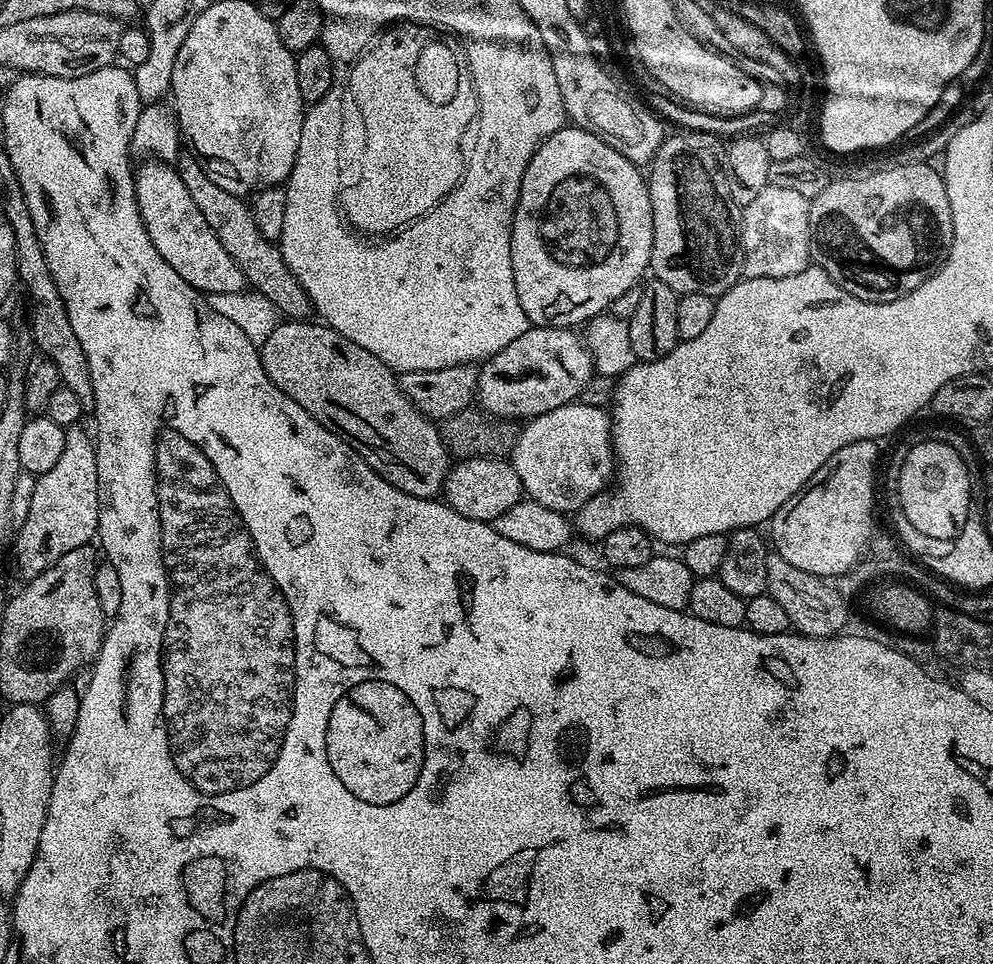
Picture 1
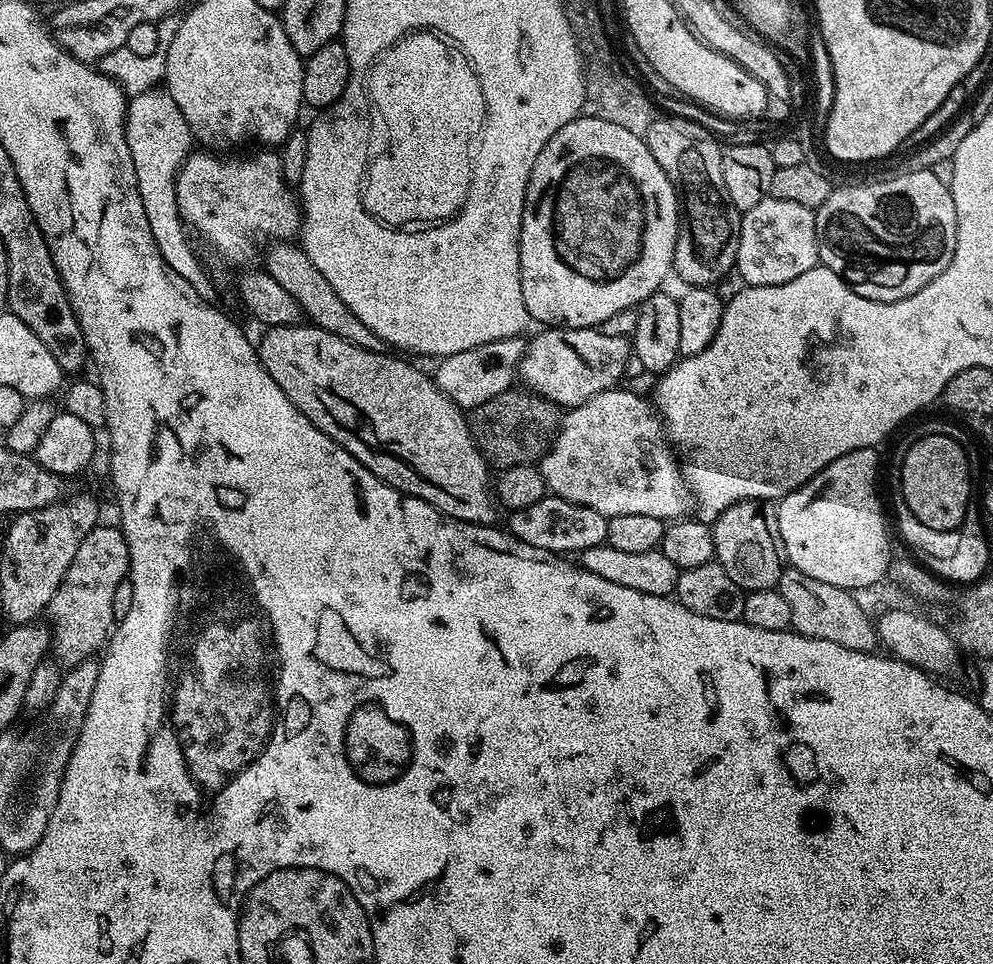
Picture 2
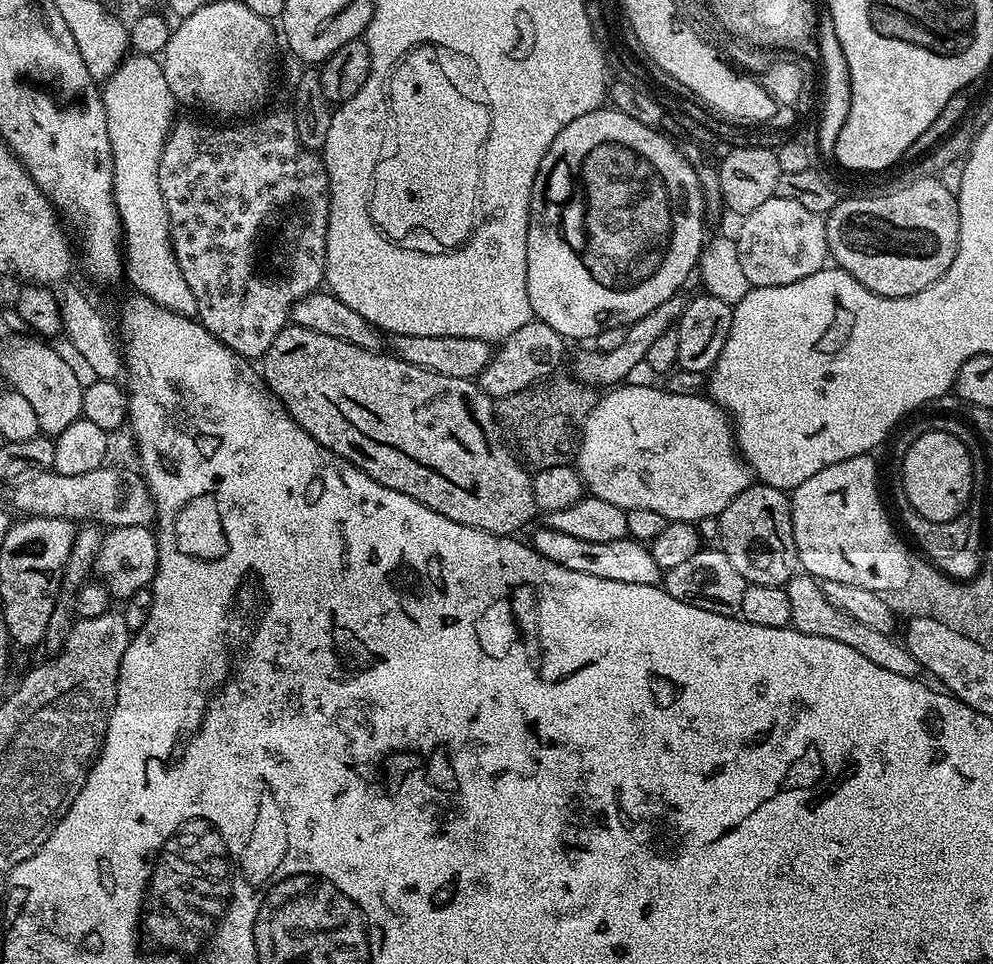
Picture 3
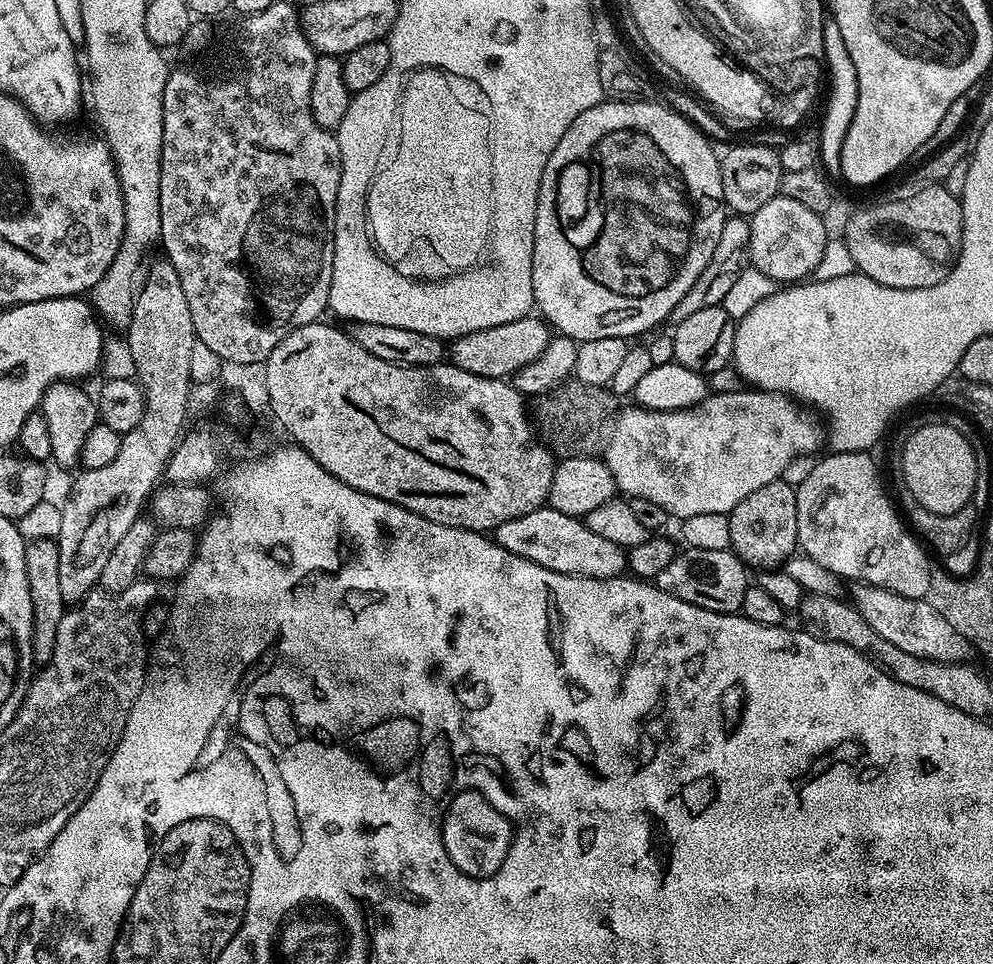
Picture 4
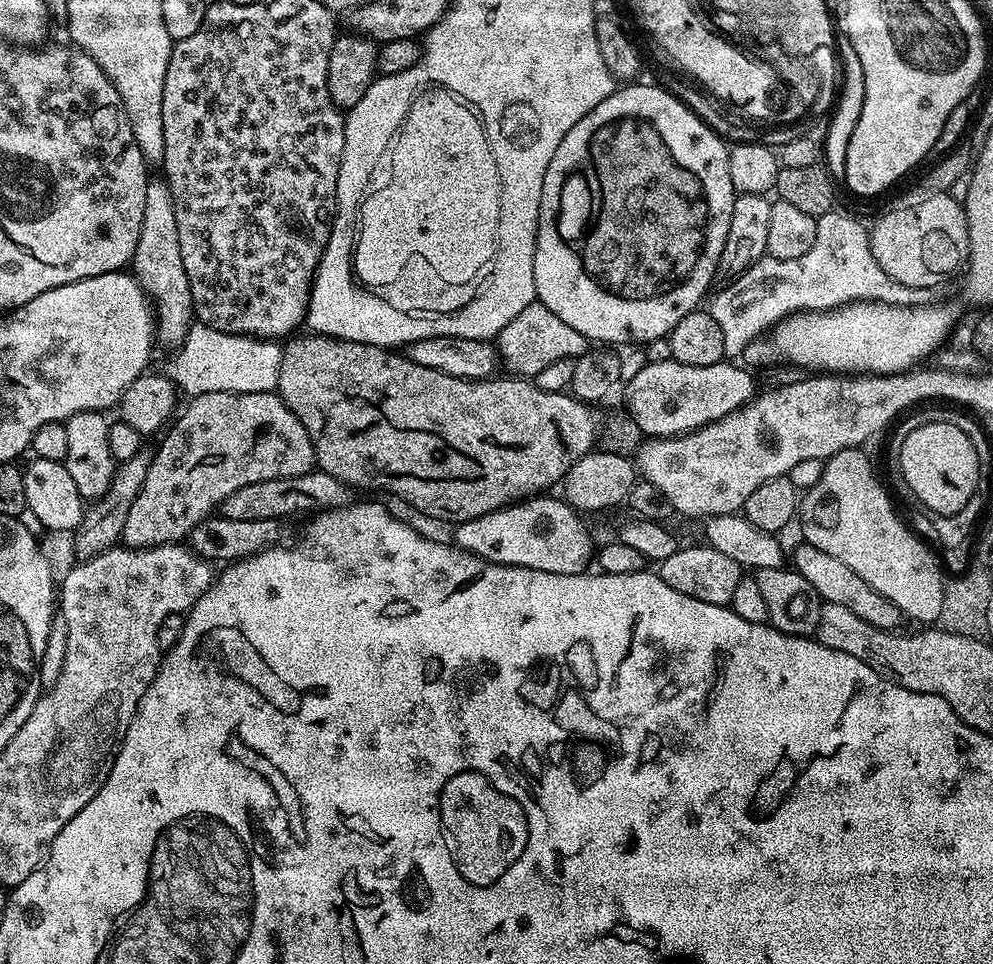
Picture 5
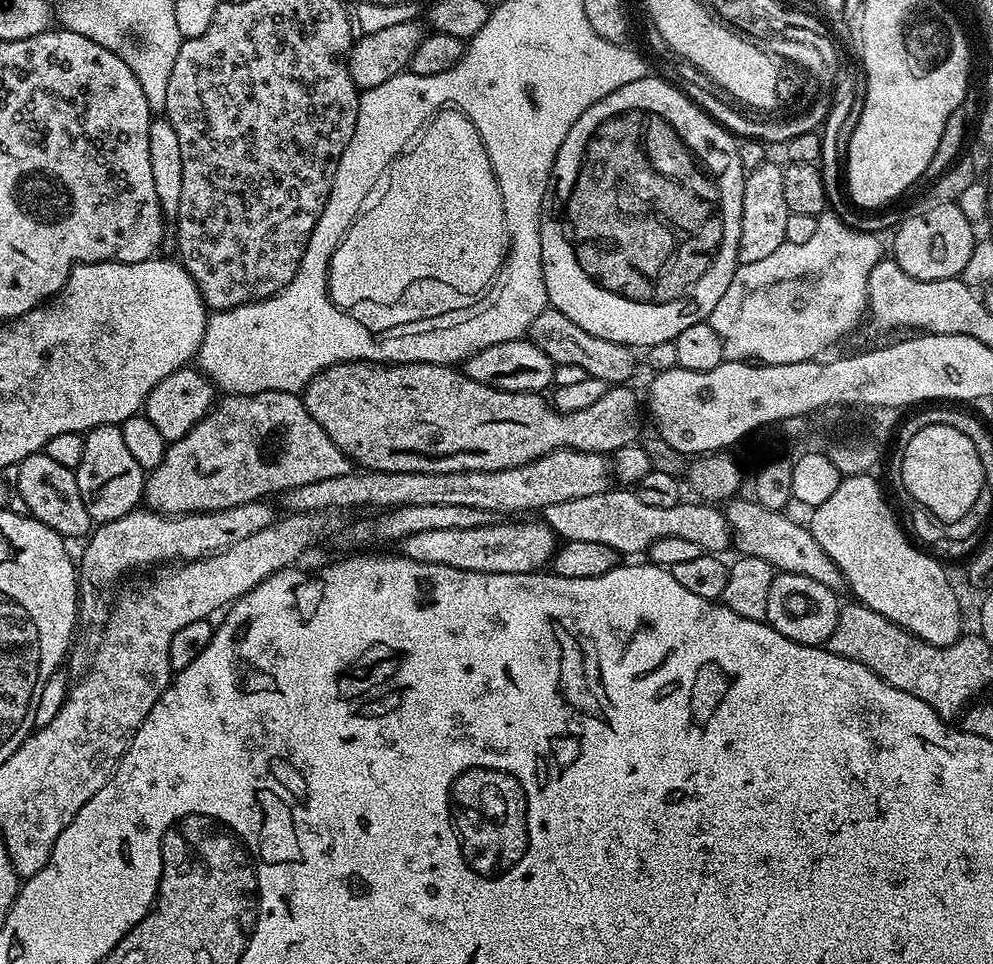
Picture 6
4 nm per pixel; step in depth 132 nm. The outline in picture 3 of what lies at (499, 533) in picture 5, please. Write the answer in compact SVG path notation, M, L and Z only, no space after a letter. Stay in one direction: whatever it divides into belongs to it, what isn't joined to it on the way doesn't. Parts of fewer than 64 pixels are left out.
M541 526L530 537L530 543L534 551L542 554L542 558L550 558L550 562L558 562L558 566L566 566L566 570L594 574L594 578L610 578L610 582L638 582L638 586L660 584L662 580L662 569L658 562L654 562L651 547L631 538L618 542L582 542L582 538L573 538L570 534Z

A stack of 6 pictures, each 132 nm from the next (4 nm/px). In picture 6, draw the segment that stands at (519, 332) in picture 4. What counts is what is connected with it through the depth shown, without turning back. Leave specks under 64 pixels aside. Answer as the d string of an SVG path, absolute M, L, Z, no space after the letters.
M544 308L542 314L538 314L538 318L534 318L534 322L528 327L526 336L538 346L538 350L542 350L542 354L550 357L553 364L582 366L588 376L598 378L610 386L627 385L635 374L638 357L629 345L610 342L582 330L578 322L570 322L570 318L566 318L566 314L562 314L557 308Z

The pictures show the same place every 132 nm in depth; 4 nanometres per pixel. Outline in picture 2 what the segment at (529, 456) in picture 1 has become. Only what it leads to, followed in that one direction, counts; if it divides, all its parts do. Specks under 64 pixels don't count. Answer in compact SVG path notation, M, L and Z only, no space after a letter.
M624 386L611 388L602 394L594 394L594 398L582 402L577 408L567 409L567 411L563 413L560 421L560 429L556 431L556 437L552 439L552 445L548 447L546 455L540 457L538 467L544 479L545 489L547 489L551 495L557 496L558 498L566 498L566 502L574 502L578 506L590 506L590 510L598 510L598 514L602 514L603 516L650 514L650 518L658 518L665 522L672 522L677 518L683 517L685 513L687 513L684 511L690 508L688 483L684 480L681 461L678 459L677 453L674 451L673 445L670 443L664 431L664 421L661 420L660 413L656 411L651 399L643 400L642 397L635 396L632 392L627 392Z

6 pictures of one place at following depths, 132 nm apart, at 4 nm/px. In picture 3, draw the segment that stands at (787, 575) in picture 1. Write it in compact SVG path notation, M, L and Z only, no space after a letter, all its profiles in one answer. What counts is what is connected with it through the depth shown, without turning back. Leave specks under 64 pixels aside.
M807 574L789 577L786 587L790 594L791 627L797 628L802 634L810 634L818 638L834 638L834 642L843 642L845 646L858 650L858 654L870 658L870 662L882 666L882 670L890 670L890 674L902 674L913 678L921 675L920 663L912 657L910 650L905 648L897 637L895 640L895 635L874 630L871 626L850 618L850 614L842 614L842 610L834 610L834 606L826 602L826 594L822 594L820 585L821 581Z

